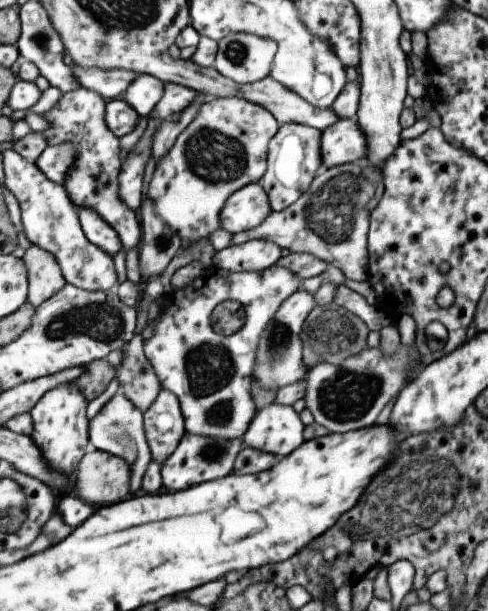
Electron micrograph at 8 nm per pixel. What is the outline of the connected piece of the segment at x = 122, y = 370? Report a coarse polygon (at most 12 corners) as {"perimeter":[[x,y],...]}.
{"perimeter":[[141,333],[118,352],[121,395],[143,413],[161,386],[143,353]]}

